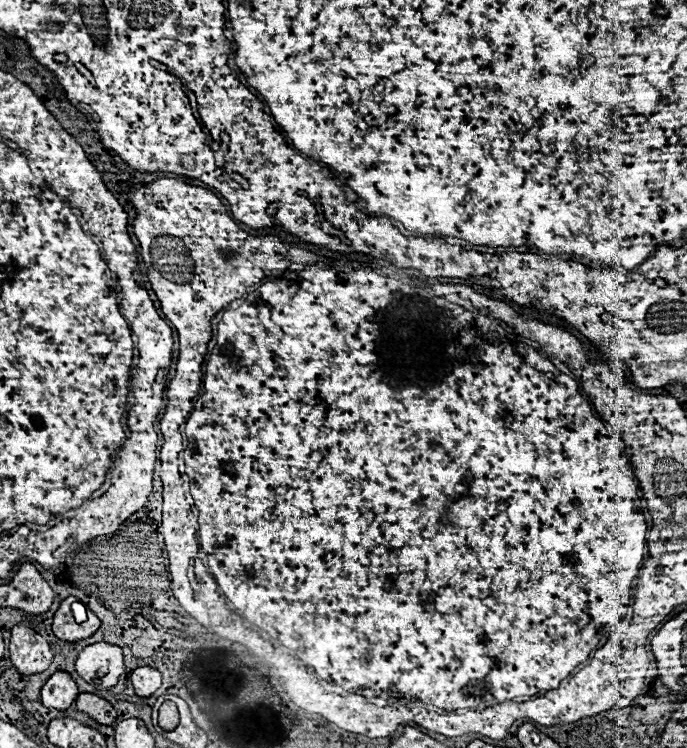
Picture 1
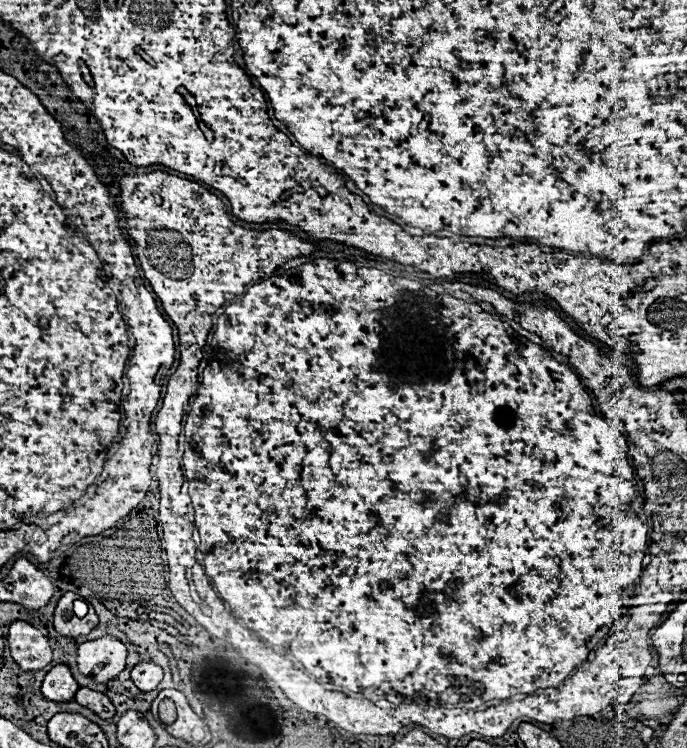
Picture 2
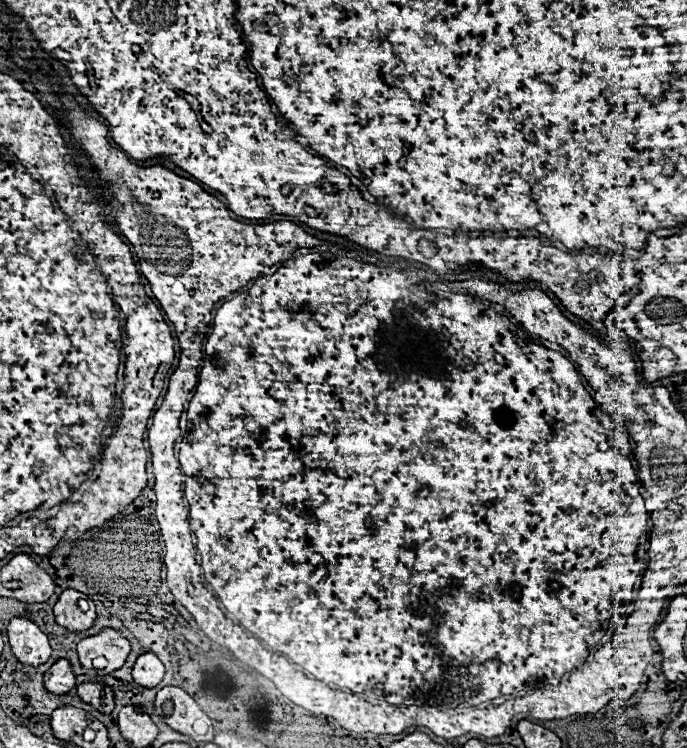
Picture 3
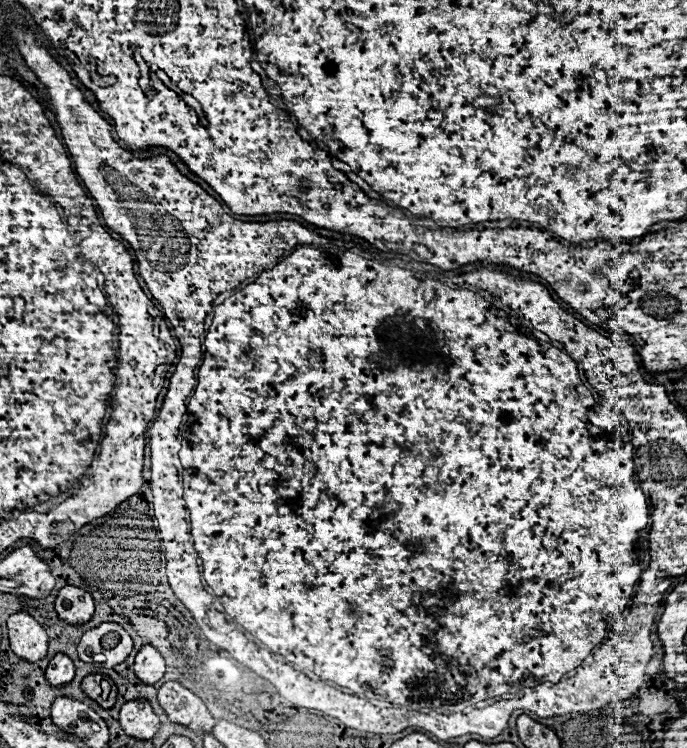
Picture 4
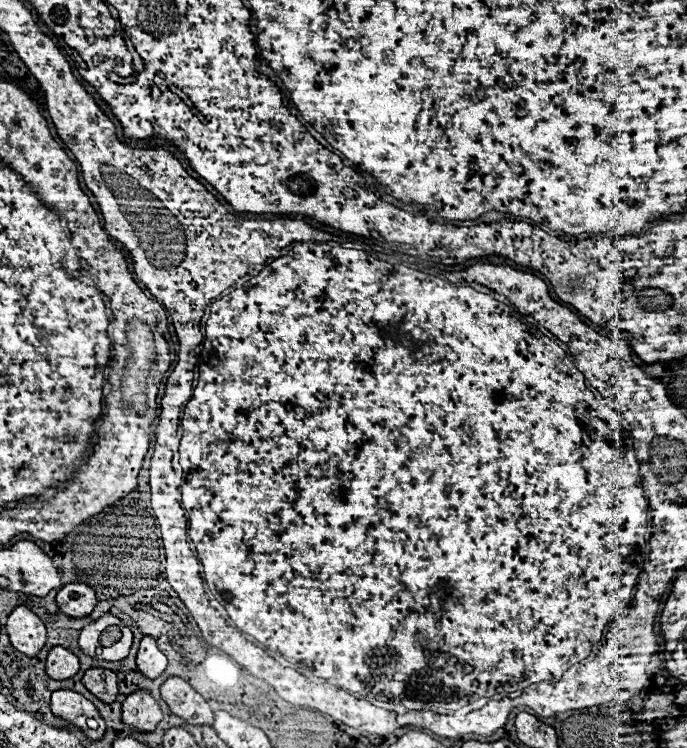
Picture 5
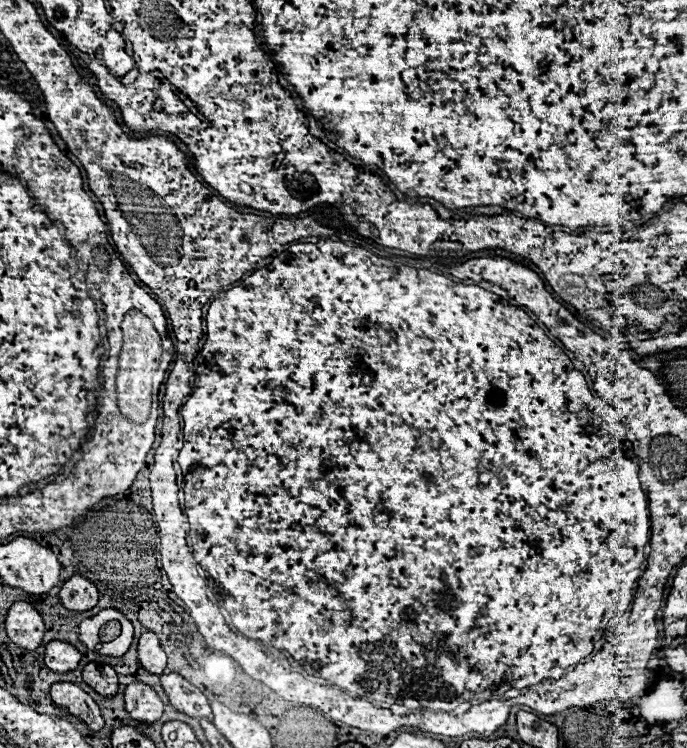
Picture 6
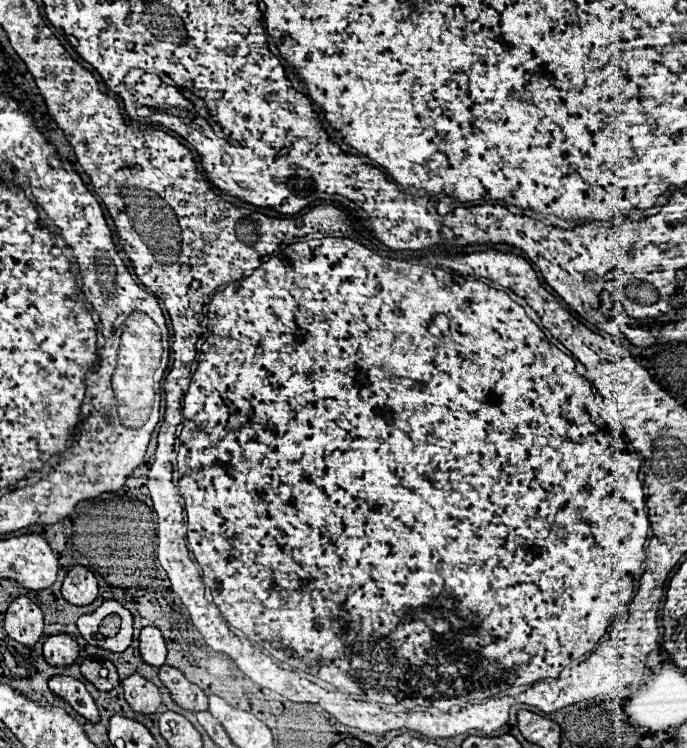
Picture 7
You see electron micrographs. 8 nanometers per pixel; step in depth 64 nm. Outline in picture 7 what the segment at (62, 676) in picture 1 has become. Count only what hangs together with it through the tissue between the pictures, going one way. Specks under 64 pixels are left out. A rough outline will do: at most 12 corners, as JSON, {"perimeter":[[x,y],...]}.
{"perimeter":[[48,636],[44,658],[50,666],[72,666],[78,644],[66,636]]}

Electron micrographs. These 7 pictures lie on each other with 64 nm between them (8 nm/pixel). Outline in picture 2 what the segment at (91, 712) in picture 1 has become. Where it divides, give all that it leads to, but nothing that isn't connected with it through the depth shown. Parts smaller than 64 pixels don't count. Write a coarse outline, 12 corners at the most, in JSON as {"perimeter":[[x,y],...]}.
{"perimeter":[[80,688],[74,698],[100,718],[114,718],[116,708],[106,694]]}

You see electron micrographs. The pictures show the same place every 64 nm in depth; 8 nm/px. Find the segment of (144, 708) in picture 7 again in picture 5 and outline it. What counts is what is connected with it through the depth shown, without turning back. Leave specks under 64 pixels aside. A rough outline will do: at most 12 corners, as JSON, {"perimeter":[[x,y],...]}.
{"perimeter":[[148,692],[122,704],[122,722],[154,732],[162,710]]}

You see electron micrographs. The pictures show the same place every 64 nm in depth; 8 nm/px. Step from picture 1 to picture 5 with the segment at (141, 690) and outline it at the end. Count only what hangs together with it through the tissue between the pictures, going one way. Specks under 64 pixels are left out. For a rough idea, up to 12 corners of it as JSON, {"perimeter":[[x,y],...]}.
{"perimeter":[[144,636],[136,668],[150,680],[166,670],[166,656]]}

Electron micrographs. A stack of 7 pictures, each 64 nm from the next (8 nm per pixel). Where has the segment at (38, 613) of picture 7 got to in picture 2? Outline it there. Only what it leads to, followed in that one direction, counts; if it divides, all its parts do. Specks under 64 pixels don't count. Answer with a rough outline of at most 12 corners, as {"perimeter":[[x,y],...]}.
{"perimeter":[[28,622],[10,624],[8,646],[24,672],[52,662],[48,638]]}

